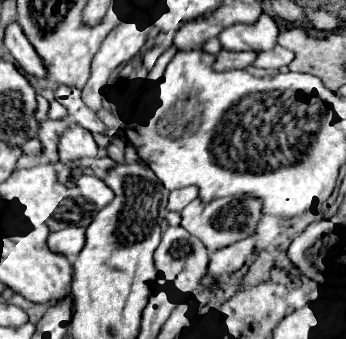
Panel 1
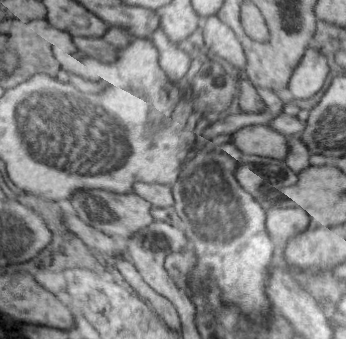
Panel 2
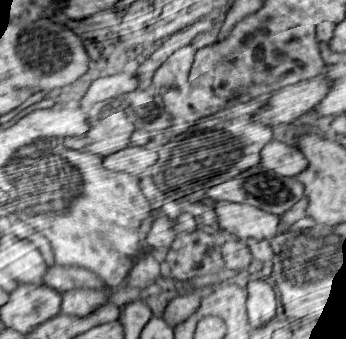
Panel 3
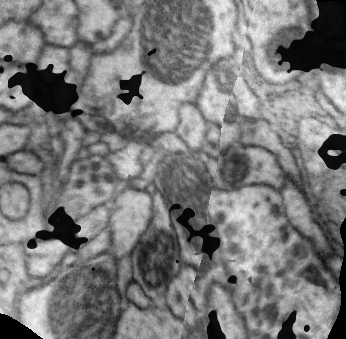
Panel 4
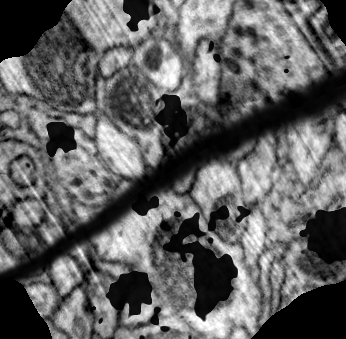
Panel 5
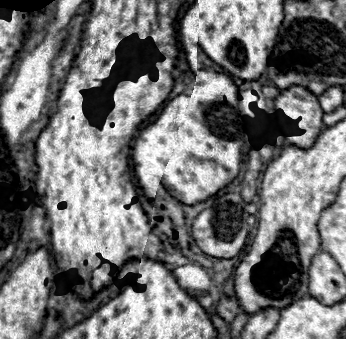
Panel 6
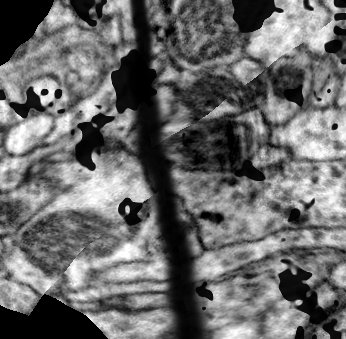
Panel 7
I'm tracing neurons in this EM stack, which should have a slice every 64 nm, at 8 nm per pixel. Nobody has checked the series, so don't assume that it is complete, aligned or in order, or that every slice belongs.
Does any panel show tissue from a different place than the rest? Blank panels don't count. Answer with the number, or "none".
6

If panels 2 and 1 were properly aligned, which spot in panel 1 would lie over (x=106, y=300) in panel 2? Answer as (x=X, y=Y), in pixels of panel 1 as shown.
(x=246, y=311)

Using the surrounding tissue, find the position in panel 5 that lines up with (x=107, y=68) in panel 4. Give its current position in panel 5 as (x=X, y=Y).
(x=112, y=246)

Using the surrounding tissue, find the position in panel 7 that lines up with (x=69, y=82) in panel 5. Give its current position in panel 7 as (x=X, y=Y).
(x=197, y=39)

